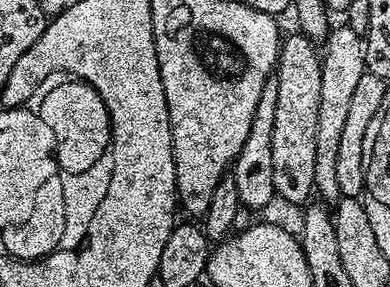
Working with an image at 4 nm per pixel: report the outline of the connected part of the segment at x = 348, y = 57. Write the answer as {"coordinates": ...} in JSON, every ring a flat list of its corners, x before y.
{"coordinates":[[333,27,328,37,322,41,322,99,318,101,318,131,316,132,314,149,314,182,319,199,324,202,335,202,340,199,338,190,338,146,342,139,350,101,358,81,366,71,365,37,353,28]]}

